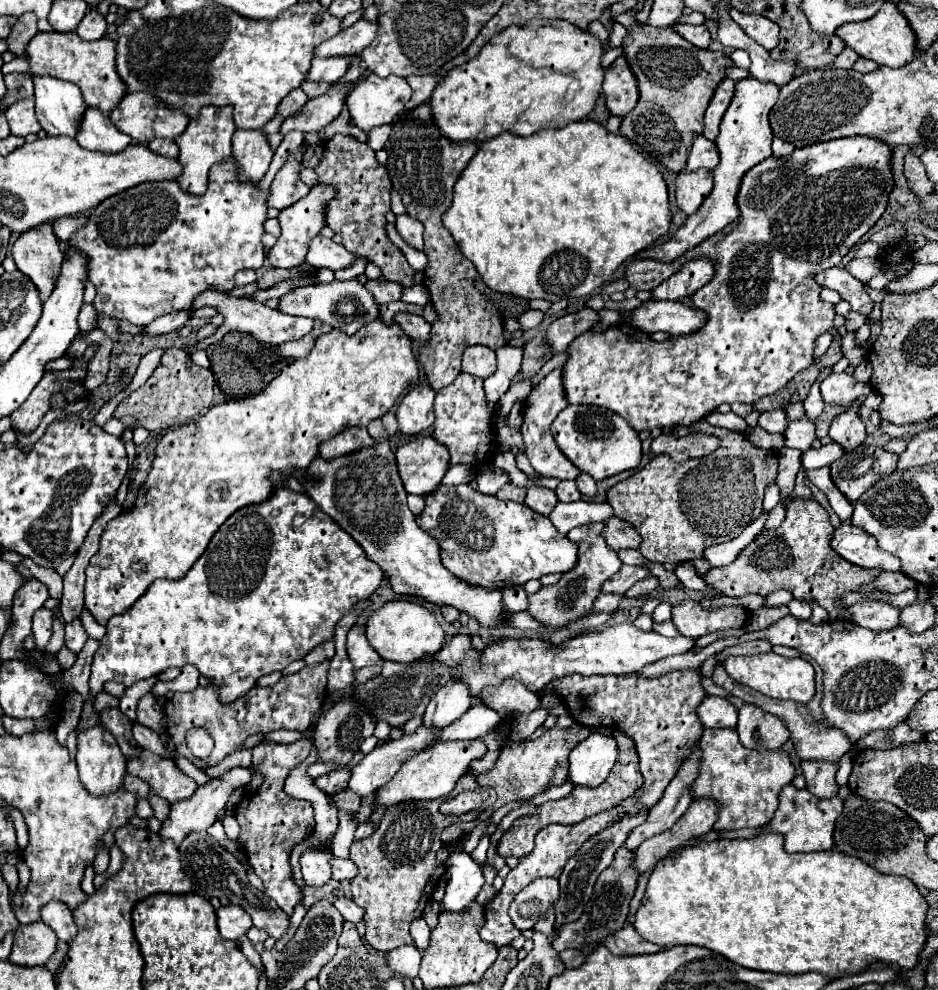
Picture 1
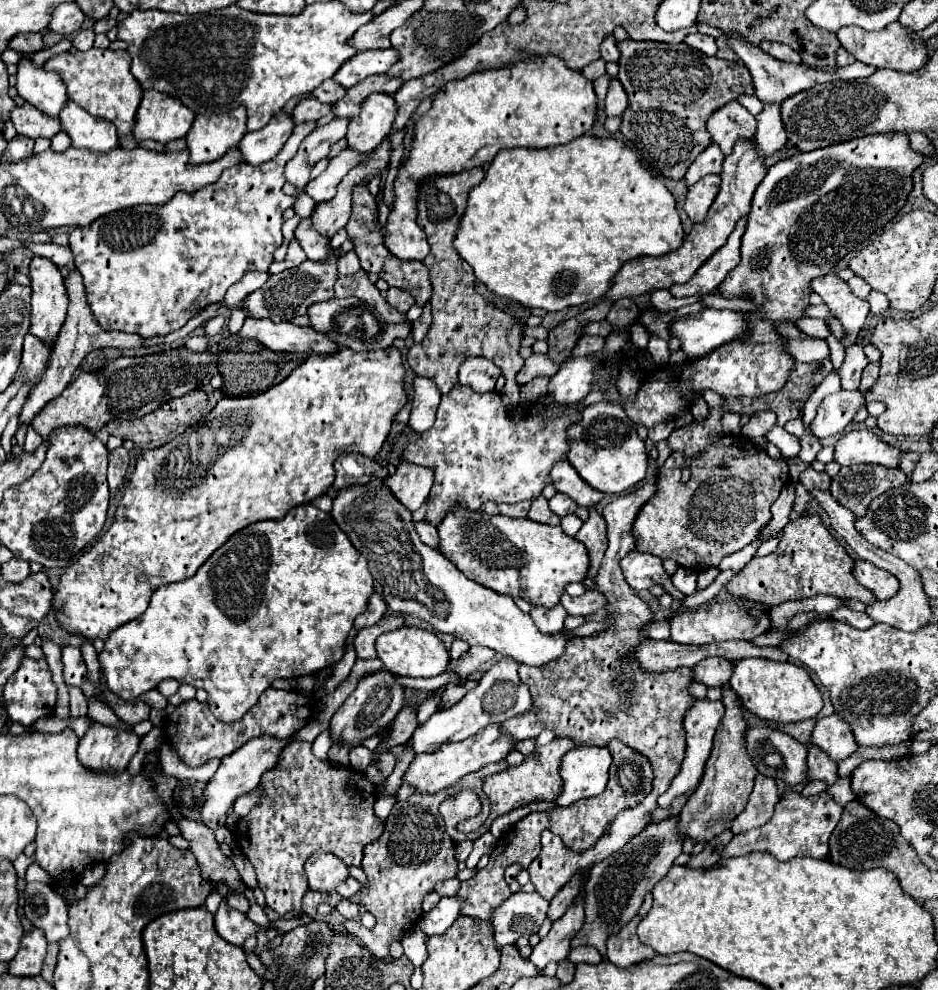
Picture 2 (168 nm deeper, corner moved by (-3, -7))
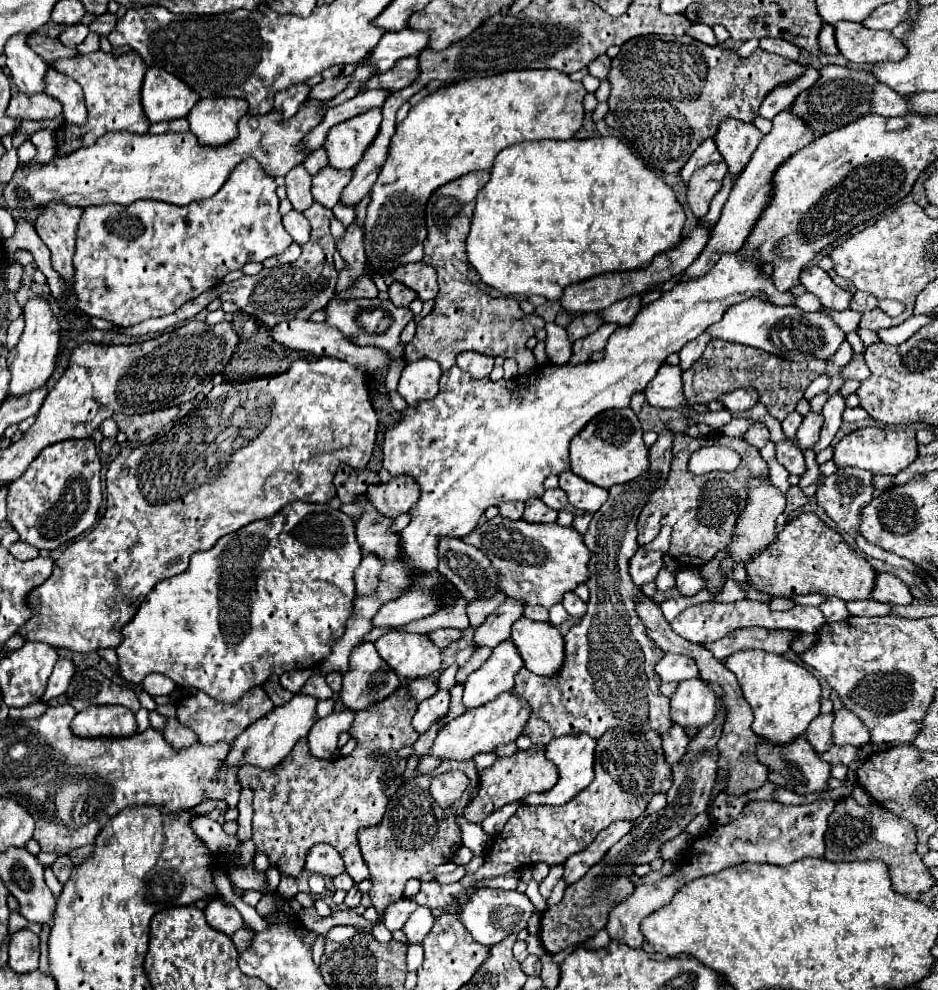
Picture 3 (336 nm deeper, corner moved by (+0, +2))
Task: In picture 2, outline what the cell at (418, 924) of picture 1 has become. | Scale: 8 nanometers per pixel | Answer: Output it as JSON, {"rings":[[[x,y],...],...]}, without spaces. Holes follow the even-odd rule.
{"rings":[[[419,927],[409,929],[409,933],[407,933],[405,939],[401,941],[401,945],[403,945],[403,949],[405,949],[405,955],[411,959],[411,963],[413,963],[415,967],[421,967],[421,965],[423,965],[423,959],[427,957],[425,941],[427,941],[427,935],[425,935]]]}

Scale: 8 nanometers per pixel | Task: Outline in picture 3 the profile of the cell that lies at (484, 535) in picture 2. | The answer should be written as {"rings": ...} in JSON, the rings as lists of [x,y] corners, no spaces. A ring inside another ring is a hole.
{"rings":[[[498,514],[492,520],[480,522],[476,530],[472,530],[472,534],[466,534],[462,540],[470,546],[476,546],[490,558],[492,568],[496,568],[498,572],[500,590],[506,596],[516,598],[524,604],[540,604],[550,608],[562,600],[564,592],[574,590],[580,582],[586,582],[588,578],[590,554],[582,542],[582,534],[574,528],[524,520],[508,522]],[[522,582],[530,582],[534,586],[534,592],[530,596],[522,592]]]}

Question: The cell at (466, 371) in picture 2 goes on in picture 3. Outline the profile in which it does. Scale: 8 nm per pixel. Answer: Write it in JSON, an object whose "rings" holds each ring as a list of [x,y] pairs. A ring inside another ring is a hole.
{"rings":[[[468,352],[468,354],[460,354],[456,364],[460,370],[470,372],[474,378],[484,378],[492,372],[494,358],[484,356],[484,354],[476,354],[476,352]]]}

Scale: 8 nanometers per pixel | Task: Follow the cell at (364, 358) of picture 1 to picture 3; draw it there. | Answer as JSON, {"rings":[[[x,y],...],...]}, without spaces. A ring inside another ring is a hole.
{"rings":[[[318,358],[318,360],[296,360],[284,374],[276,376],[264,376],[254,378],[246,382],[222,382],[210,390],[210,394],[184,418],[180,418],[162,438],[158,438],[152,444],[144,444],[138,448],[124,448],[110,464],[106,474],[106,490],[108,490],[108,506],[106,514],[100,518],[100,522],[80,540],[72,542],[60,558],[54,562],[52,576],[38,588],[34,588],[28,596],[28,604],[34,612],[34,618],[28,620],[20,634],[26,640],[40,640],[50,646],[68,648],[74,652],[92,652],[100,648],[116,648],[120,644],[120,630],[124,624],[132,620],[138,606],[146,598],[146,594],[154,588],[156,582],[170,578],[174,574],[180,574],[188,568],[188,560],[194,552],[210,550],[218,538],[236,532],[238,528],[260,520],[260,518],[272,518],[278,510],[282,510],[286,504],[294,500],[304,502],[328,502],[334,496],[334,474],[338,464],[350,464],[354,468],[364,468],[368,460],[372,458],[372,450],[376,444],[380,418],[376,410],[372,408],[372,386],[368,380],[368,372],[362,372],[358,368],[348,366],[348,362],[340,362],[338,358]]]}

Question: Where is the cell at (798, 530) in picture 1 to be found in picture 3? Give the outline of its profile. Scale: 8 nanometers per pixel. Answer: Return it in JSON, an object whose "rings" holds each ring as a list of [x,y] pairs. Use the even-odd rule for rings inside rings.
{"rings":[[[804,512],[790,520],[768,550],[762,550],[746,562],[746,574],[750,586],[772,598],[820,593],[842,598],[846,602],[870,598],[876,578],[876,570],[814,512]]]}

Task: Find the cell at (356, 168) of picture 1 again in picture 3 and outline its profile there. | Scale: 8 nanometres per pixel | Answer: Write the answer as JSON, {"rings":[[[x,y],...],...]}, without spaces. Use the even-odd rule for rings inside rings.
{"rings":[[[410,262],[404,266],[398,266],[390,272],[392,280],[402,282],[404,286],[412,288],[422,302],[436,298],[438,294],[438,282],[436,282],[436,270],[424,262]]]}

